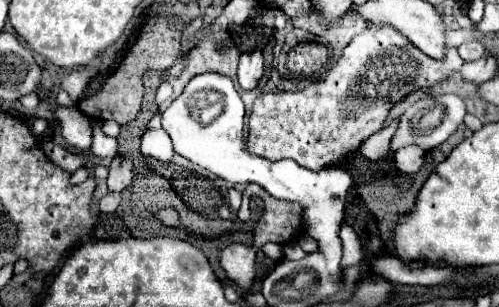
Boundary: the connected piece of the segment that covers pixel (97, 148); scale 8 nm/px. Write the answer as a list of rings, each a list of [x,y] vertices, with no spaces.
[[[94,121],[94,141],[92,141],[92,147],[90,147],[90,153],[94,157],[108,157],[108,159],[114,159],[118,157],[118,143],[114,137],[106,137],[102,131],[100,131],[100,121]]]

